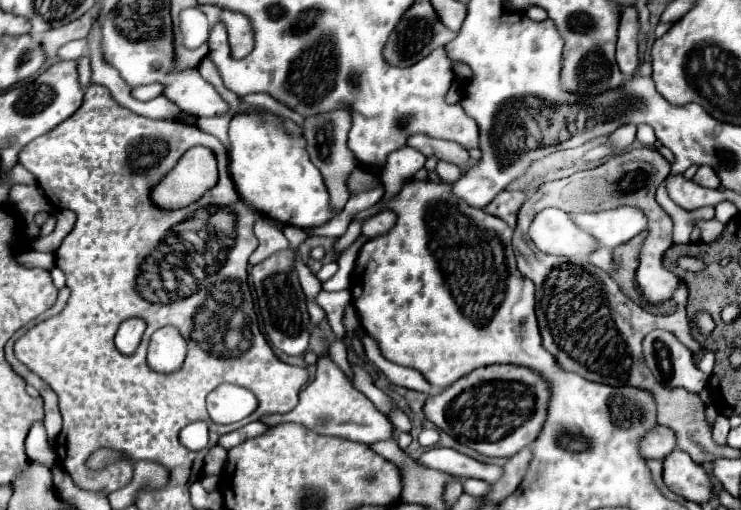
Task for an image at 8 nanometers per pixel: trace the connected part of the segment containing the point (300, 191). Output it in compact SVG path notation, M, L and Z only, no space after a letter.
M258 107L242 109L232 121L228 129L228 139L230 139L230 171L234 171L234 183L238 187L238 193L252 203L260 213L264 213L270 219L276 219L284 225L294 225L300 229L308 227L318 227L328 223L336 213L330 209L328 203L328 191L322 179L322 173L314 163L308 159L306 153L306 141L304 137L292 137L288 135L280 125L278 119L272 113L256 113Z

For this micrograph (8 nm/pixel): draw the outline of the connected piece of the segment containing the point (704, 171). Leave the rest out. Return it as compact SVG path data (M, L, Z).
M700 167L692 181L702 185L702 187L708 187L708 189L718 189L720 187L720 179L718 179L718 175L714 175L712 167Z

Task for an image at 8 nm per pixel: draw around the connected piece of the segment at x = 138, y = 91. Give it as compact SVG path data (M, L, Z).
M146 85L146 87L136 87L136 89L132 89L132 95L138 99L138 101L150 101L150 99L154 99L154 97L158 97L158 95L162 95L162 91L164 91L164 85Z

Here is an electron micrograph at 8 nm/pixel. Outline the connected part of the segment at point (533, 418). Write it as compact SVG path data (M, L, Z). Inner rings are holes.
M488 365L488 367L474 369L472 373L464 375L462 379L446 387L442 393L428 397L428 401L424 403L424 415L428 421L432 421L438 429L454 437L458 443L486 457L512 457L538 437L542 423L546 419L548 397L550 393L546 381L534 371L516 365Z

